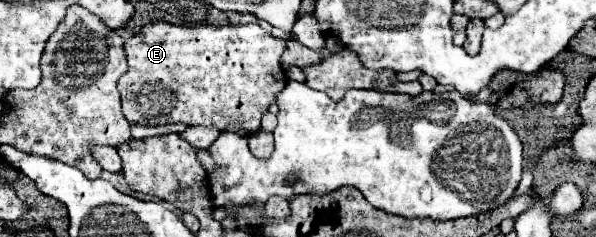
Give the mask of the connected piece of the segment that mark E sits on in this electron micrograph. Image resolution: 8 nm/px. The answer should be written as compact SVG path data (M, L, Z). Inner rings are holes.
M152 22L140 28L134 36L126 38L124 52L128 70L118 80L122 96L122 112L130 124L160 126L160 124L186 124L186 126L216 126L220 132L234 132L250 136L260 130L262 114L276 102L276 96L286 86L286 74L280 56L286 50L284 38L274 38L258 24L192 24L176 26L168 22Z

